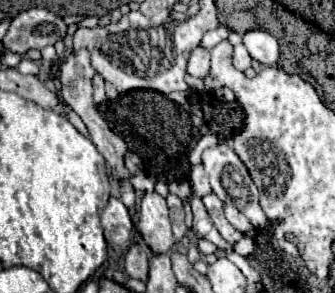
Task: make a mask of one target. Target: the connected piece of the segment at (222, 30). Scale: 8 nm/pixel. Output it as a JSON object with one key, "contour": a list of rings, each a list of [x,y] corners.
{"contour":[[[221,25],[214,30],[206,32],[200,42],[200,45],[204,46],[204,48],[212,49],[221,41],[227,39],[228,36],[229,36],[229,29]]]}

